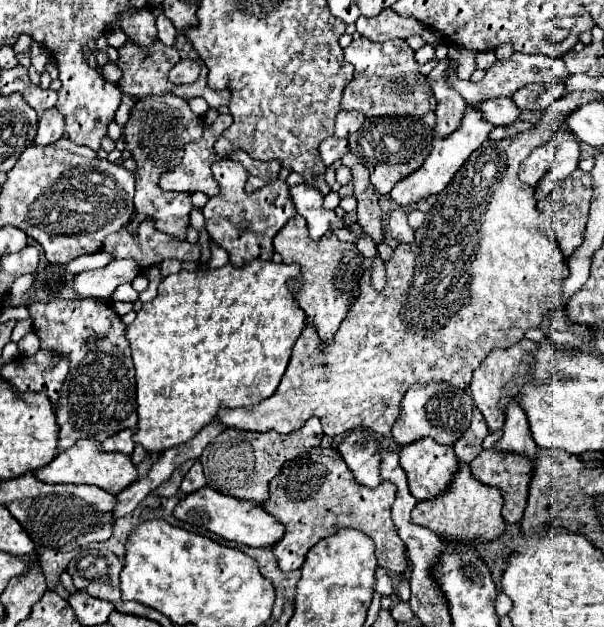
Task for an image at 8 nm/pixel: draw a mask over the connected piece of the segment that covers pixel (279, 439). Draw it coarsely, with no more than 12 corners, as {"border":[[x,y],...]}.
{"border":[[224,430],[200,456],[208,488],[264,504],[286,460],[310,452],[294,434]]}

